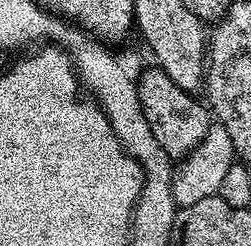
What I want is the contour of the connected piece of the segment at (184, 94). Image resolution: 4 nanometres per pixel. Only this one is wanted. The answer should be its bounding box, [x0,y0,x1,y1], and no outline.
[136,65,210,161]

